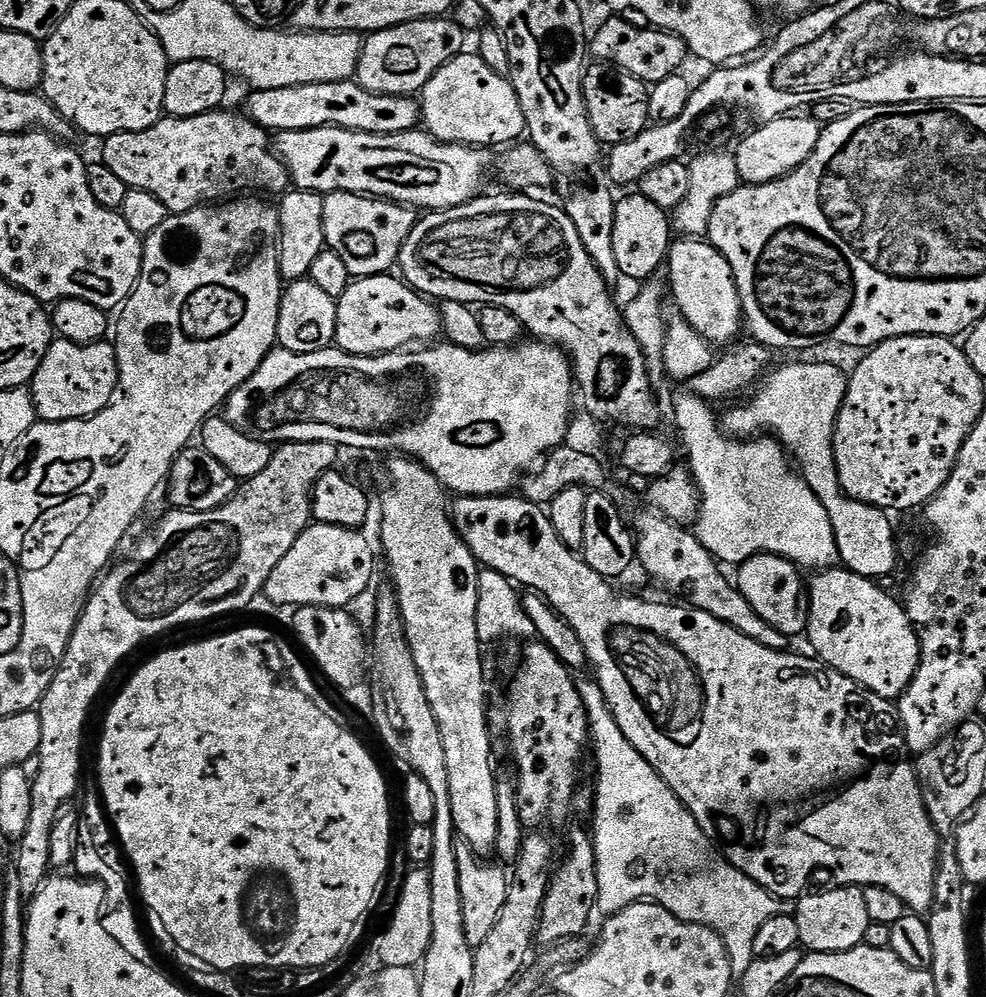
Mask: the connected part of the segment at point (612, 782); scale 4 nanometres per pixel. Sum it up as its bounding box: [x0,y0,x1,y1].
[576,678,796,978]

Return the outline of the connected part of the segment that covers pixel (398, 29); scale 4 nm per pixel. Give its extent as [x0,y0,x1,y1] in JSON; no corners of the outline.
[355,18,465,96]

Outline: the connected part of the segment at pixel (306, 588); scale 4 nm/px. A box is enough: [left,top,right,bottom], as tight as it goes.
[263,523,376,609]

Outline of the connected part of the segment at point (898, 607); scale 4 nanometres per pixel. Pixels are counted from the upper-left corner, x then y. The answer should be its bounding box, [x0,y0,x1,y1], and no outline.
[806,566,920,701]

